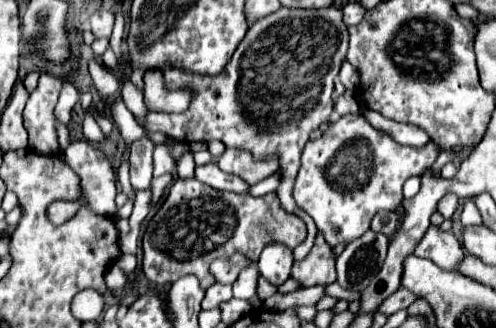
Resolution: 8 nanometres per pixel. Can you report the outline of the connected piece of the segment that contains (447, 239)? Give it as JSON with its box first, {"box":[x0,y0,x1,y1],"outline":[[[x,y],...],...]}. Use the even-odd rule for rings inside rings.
{"box":[414,227,464,271],"outline":[[[430,227],[426,231],[426,235],[418,243],[414,255],[434,261],[444,271],[456,271],[464,259],[464,251],[462,251],[458,239],[452,233],[440,231],[438,227]]]}

